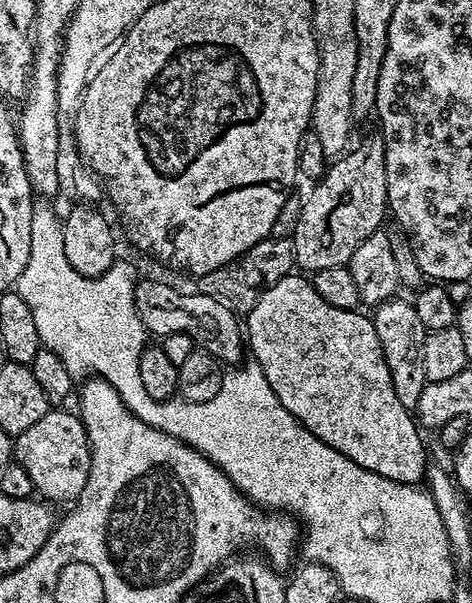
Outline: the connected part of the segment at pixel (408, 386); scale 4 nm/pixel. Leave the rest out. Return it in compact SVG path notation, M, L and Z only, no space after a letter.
M402 297L386 299L373 311L373 322L377 329L377 341L385 353L385 365L389 365L389 377L393 377L393 390L397 392L397 401L408 409L413 409L421 397L421 389L428 383L423 364L423 346L427 330L417 317L414 302L407 303Z

